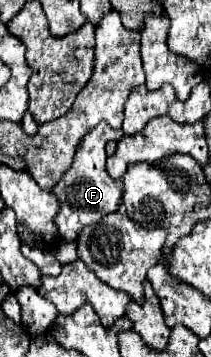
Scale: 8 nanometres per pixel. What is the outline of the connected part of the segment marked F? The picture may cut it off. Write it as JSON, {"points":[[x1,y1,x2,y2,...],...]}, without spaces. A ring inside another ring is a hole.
{"points":[[98,123,98,127,90,129,80,145,76,147,76,155,74,155,74,163,70,165,70,169,66,171,66,175,62,175,62,179,58,181,58,185,52,189,62,207,56,215,56,225,58,225,58,233,64,241,74,241,78,237,78,233,92,223,98,223,104,215,118,211,118,207,122,205,122,183,110,179,110,175,106,173,106,143,108,141,118,141,124,133,118,129,112,129,108,123]]}

